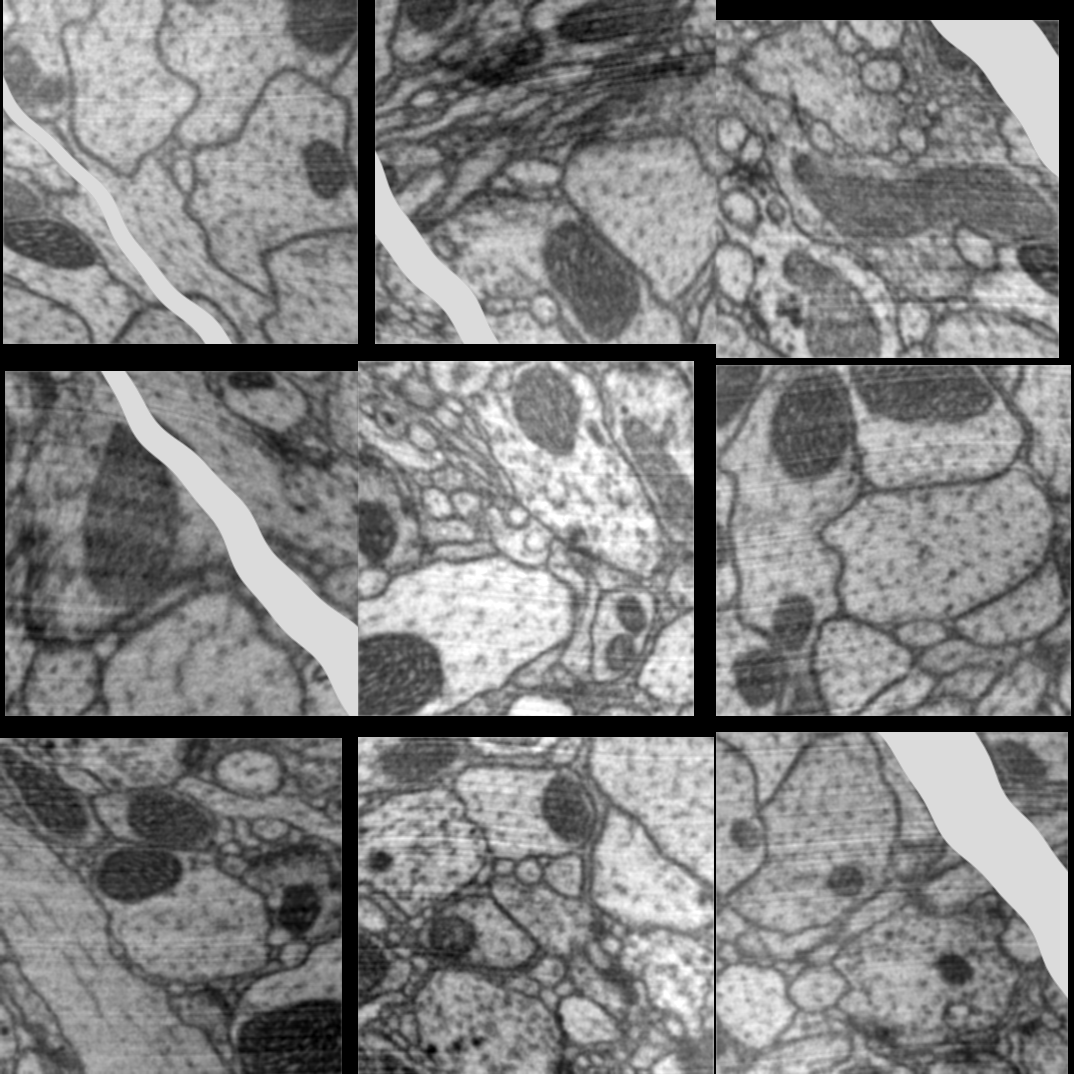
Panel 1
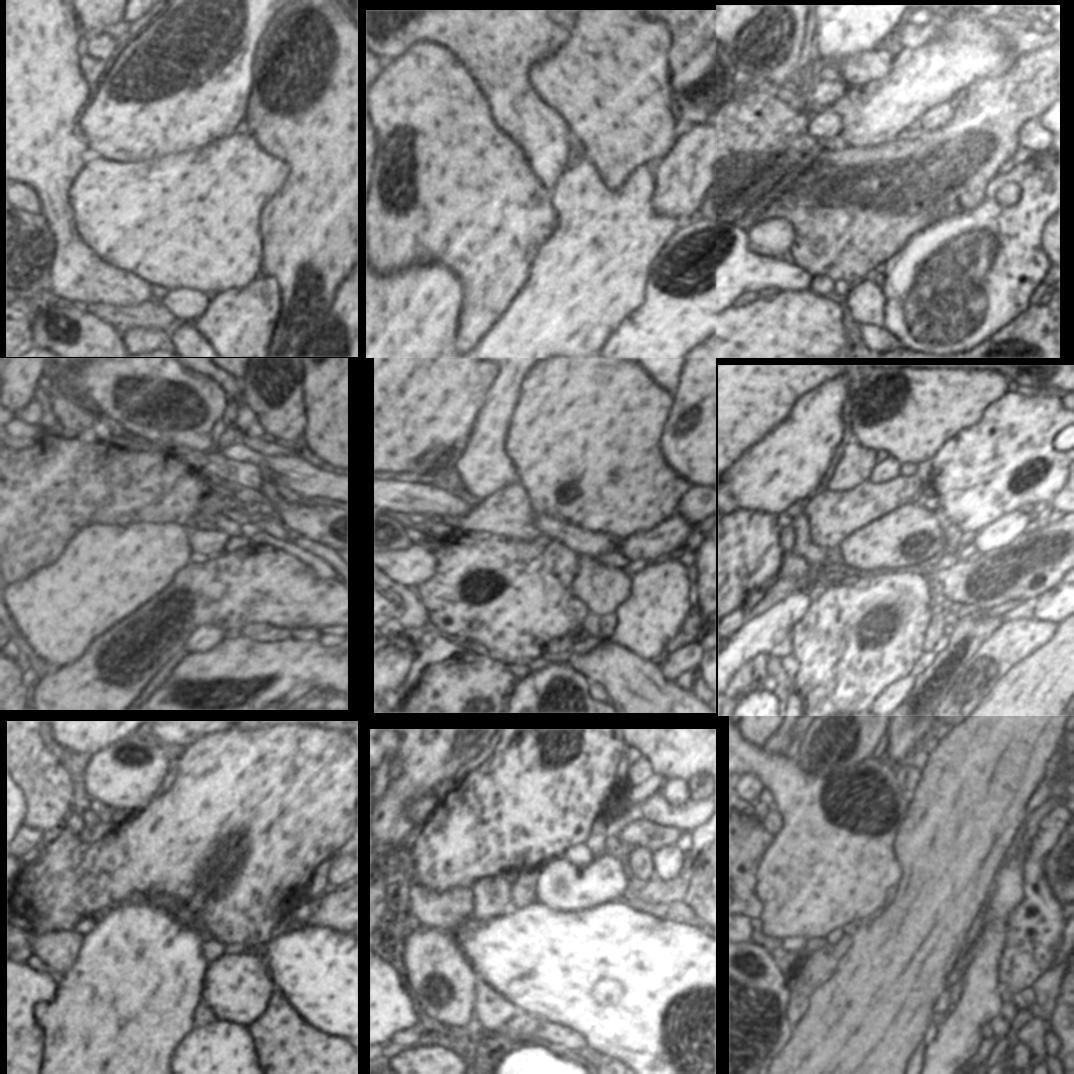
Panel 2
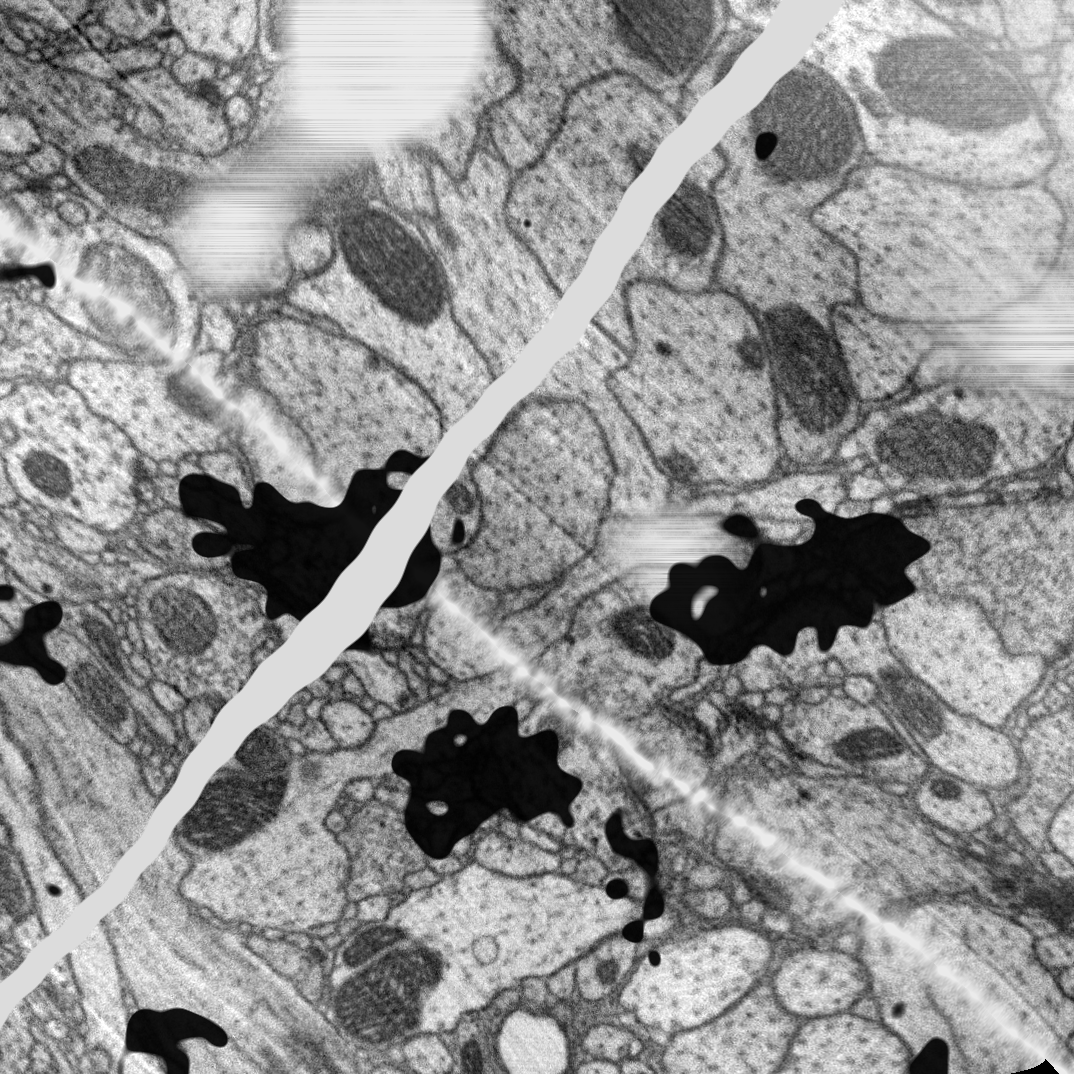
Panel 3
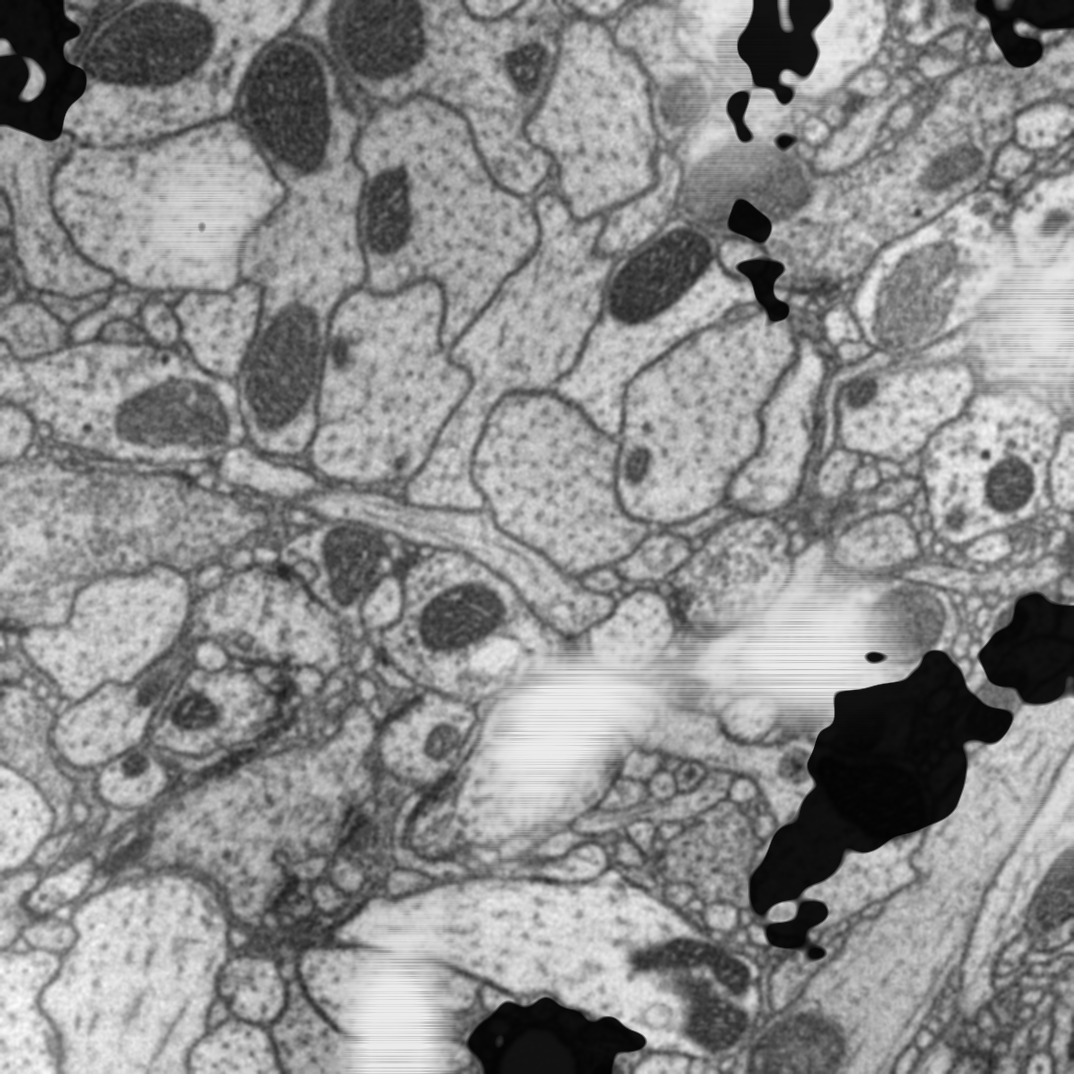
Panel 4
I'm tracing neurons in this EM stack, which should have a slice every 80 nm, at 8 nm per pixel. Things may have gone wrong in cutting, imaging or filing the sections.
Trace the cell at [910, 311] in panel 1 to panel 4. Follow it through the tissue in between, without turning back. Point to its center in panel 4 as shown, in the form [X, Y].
[839, 326]

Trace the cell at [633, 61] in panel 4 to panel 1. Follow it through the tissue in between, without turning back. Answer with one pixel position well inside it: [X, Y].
[126, 105]

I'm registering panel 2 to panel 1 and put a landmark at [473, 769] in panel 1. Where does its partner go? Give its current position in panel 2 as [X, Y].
[990, 375]

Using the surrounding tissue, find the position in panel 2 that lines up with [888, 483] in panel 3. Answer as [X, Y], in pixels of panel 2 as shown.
[202, 440]

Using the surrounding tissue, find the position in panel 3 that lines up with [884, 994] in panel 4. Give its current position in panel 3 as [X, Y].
[195, 999]

